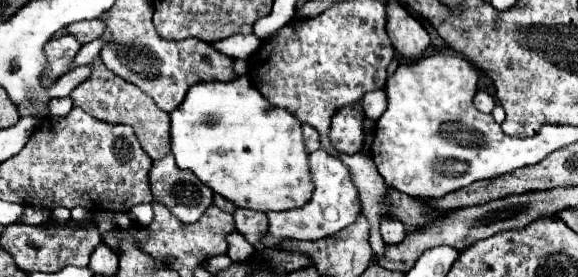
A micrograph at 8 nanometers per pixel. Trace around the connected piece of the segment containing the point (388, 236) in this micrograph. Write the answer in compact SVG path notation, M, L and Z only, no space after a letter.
M383 220L381 222L381 236L387 244L401 244L401 240L405 240L405 226L397 220Z

